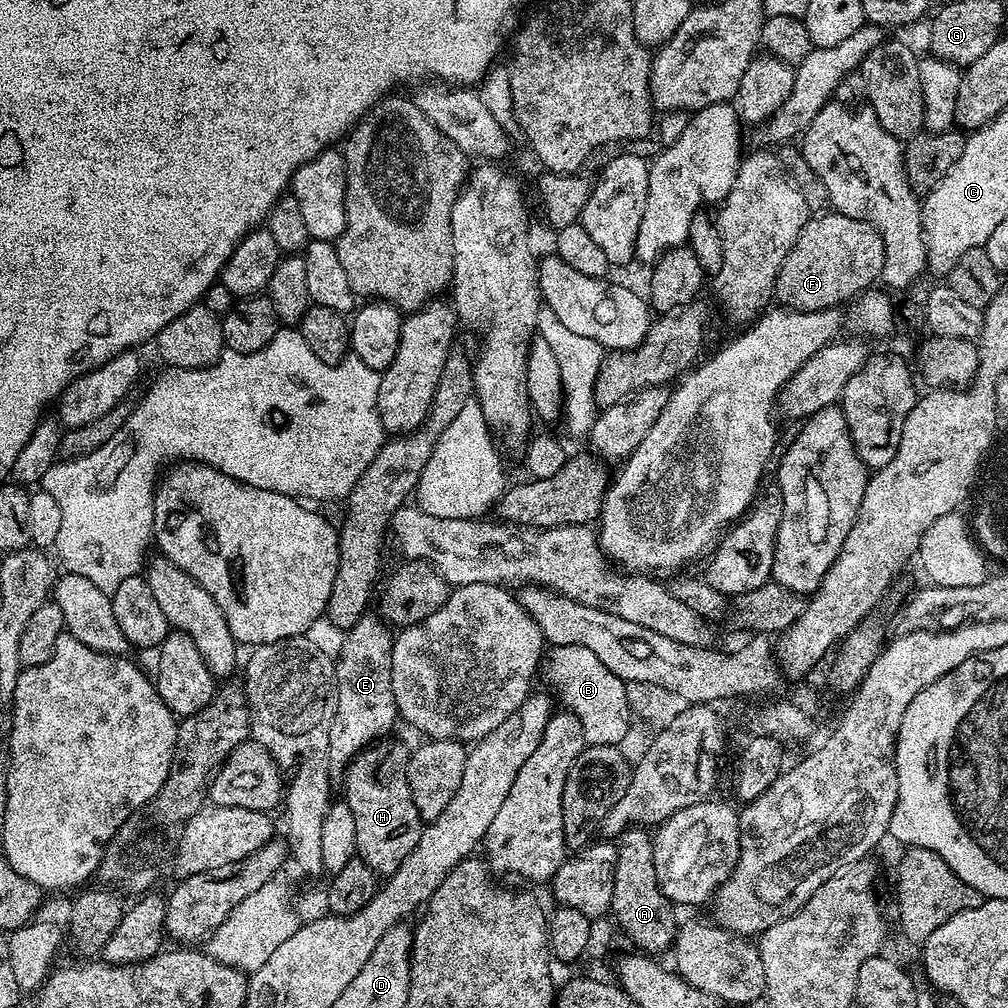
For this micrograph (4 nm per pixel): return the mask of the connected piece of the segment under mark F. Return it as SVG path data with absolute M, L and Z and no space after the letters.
M828 210L809 218L798 234L798 242L794 242L790 254L786 254L786 262L782 262L776 276L774 296L793 312L840 308L859 297L861 292L871 289L875 285L872 283L880 280L883 268L884 243L878 230L858 218Z

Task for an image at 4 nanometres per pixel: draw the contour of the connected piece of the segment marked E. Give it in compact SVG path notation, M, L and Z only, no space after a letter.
M365 614L353 628L347 629L336 666L336 709L330 726L328 771L333 777L343 777L353 758L368 747L383 740L395 724L398 713L392 685L393 633L379 615Z

